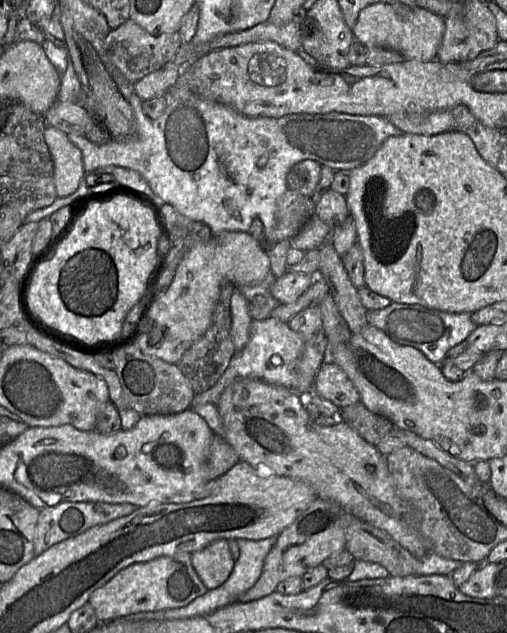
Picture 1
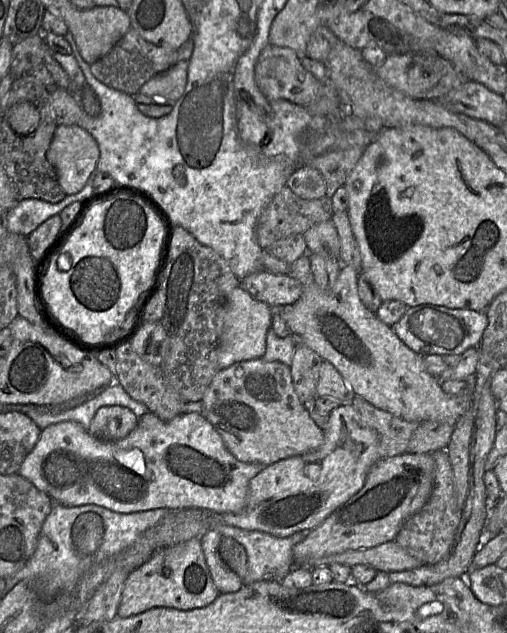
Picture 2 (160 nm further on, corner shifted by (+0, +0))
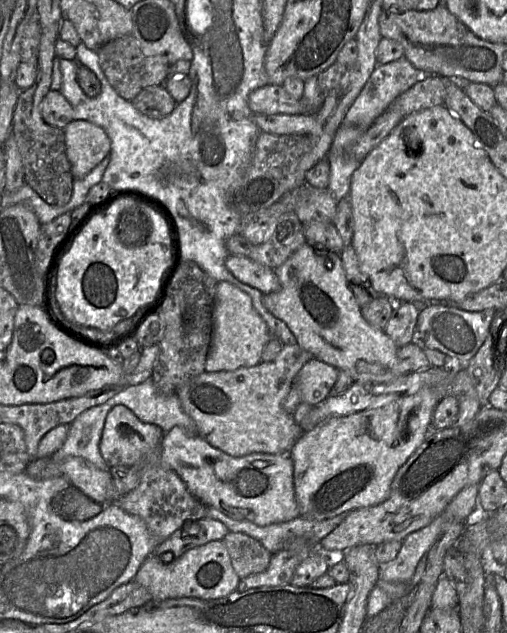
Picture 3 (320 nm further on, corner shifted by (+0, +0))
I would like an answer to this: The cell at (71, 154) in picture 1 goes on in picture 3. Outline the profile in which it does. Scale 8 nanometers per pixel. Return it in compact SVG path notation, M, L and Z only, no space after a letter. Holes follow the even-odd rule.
M73 120L65 128L66 154L74 179L82 179L109 156L111 141L99 126Z

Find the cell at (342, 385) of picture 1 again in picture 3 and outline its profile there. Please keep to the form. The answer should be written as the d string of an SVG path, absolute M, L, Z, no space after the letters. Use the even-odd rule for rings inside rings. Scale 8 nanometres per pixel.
M312 358L301 368L293 384L297 387L302 402L315 406L329 396L338 374L337 368Z

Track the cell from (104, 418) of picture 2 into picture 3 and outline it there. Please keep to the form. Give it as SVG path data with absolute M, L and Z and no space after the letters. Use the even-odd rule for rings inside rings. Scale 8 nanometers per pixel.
M124 405L114 406L107 414L100 453L109 467L123 465L139 469L139 484L115 502L129 514L140 517L157 542L172 535L188 520L207 517L207 506L195 498L176 472L161 462L161 441L165 432L157 425L141 421Z

